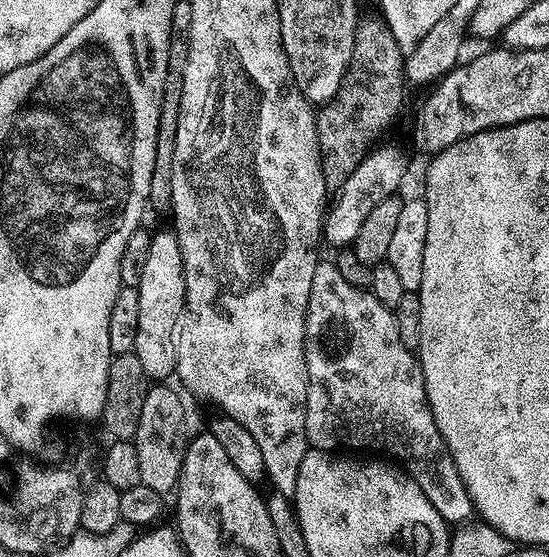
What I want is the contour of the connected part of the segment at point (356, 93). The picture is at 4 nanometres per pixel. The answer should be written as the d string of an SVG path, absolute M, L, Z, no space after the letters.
M378 16L375 17L367 17L364 21L362 18L356 24L351 62L347 64L347 70L343 72L341 85L337 87L337 91L329 100L322 102L315 119L321 151L321 167L327 188L331 191L338 191L342 188L345 181L349 179L349 175L357 171L357 165L365 159L367 153L376 148L380 140L378 137L394 123L395 116L398 115L399 108L403 105L405 50L397 43L397 39L393 39L393 31L389 31L387 22Z

